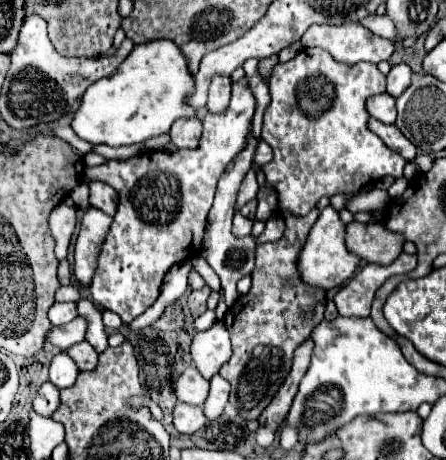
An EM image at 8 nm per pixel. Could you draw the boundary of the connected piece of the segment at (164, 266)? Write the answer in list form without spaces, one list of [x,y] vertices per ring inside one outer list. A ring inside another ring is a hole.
[[[244,77],[232,83],[232,99],[224,113],[204,115],[204,133],[196,149],[178,149],[174,155],[146,151],[126,161],[110,159],[100,167],[84,171],[86,181],[104,181],[120,195],[118,211],[102,245],[90,287],[96,305],[114,311],[124,323],[130,323],[154,305],[166,271],[174,263],[198,255],[216,183],[226,165],[245,148],[254,109],[256,99],[248,77]]]

